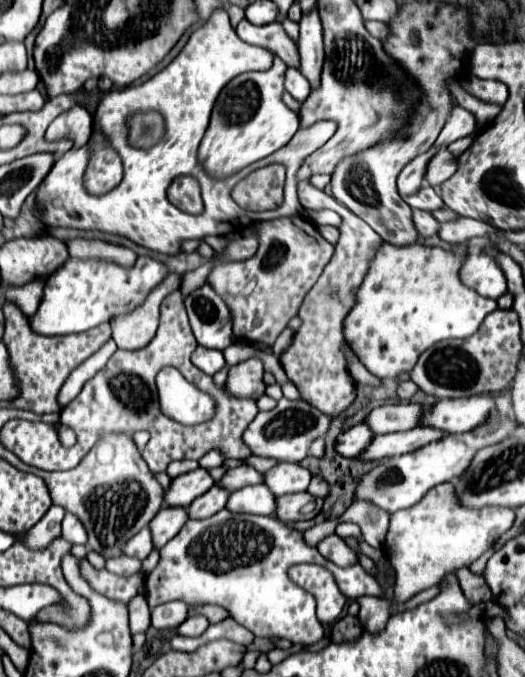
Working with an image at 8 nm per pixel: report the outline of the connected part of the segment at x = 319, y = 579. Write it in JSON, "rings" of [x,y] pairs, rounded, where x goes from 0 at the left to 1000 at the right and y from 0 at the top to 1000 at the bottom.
{"rings":[[[556,835],[549,852],[602,882],[602,911],[610,920],[632,920],[648,911],[659,882],[636,861],[636,852],[606,835]]]}

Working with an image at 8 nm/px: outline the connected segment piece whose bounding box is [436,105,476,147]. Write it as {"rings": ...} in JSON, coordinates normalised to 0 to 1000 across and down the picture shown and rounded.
{"rings":[[[865,158],[865,164],[857,167],[838,202],[830,205],[830,214],[838,217],[853,217],[861,208],[891,202],[907,194],[907,176],[895,164],[888,164],[884,158]]]}

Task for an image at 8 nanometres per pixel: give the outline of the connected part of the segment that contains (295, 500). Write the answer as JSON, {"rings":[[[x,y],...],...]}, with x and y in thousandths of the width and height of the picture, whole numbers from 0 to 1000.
{"rings":[[[587,727],[552,728],[552,731],[526,734],[526,767],[537,773],[587,767],[587,761],[579,761],[571,752],[590,742],[602,743],[604,756],[613,752],[613,736],[598,736]]]}

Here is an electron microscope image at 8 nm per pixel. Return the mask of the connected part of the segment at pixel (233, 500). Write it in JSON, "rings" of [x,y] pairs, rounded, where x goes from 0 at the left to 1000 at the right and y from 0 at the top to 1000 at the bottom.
{"rings":[[[472,716],[442,731],[434,731],[430,752],[446,758],[488,758],[488,761],[518,761],[522,758],[522,731],[507,716]]]}

